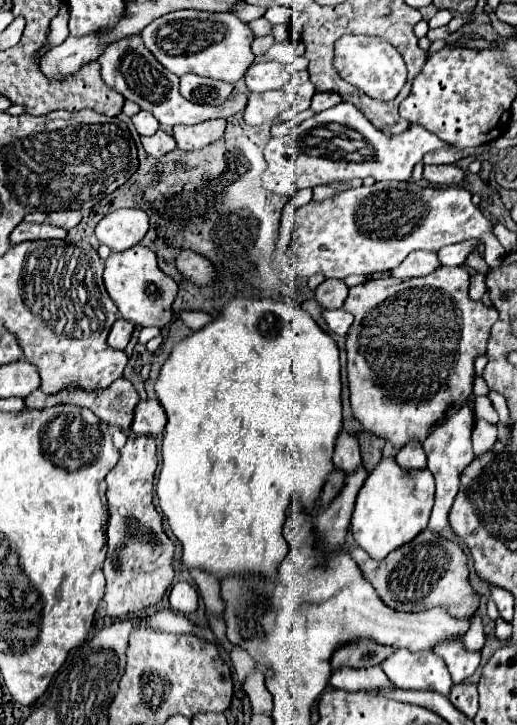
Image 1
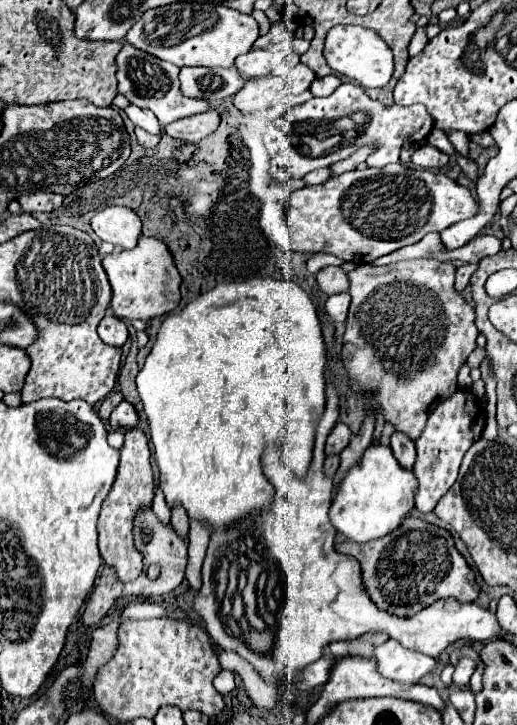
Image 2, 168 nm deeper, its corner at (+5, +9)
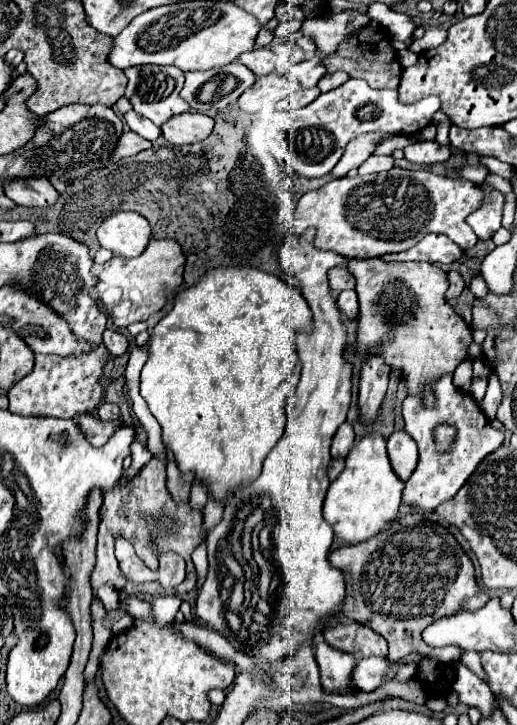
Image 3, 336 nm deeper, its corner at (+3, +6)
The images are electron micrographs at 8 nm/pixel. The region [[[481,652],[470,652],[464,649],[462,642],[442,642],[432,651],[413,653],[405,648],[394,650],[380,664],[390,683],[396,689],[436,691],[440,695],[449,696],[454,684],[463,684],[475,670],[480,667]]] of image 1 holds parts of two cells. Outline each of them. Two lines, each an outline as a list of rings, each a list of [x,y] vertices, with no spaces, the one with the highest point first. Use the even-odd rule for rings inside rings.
[[[461,641],[442,642],[432,650],[445,660],[454,684],[463,684],[480,667],[481,652],[465,650]]]
[[[399,648],[380,667],[396,689],[436,691],[449,696],[454,685],[445,660],[433,650],[413,653]]]

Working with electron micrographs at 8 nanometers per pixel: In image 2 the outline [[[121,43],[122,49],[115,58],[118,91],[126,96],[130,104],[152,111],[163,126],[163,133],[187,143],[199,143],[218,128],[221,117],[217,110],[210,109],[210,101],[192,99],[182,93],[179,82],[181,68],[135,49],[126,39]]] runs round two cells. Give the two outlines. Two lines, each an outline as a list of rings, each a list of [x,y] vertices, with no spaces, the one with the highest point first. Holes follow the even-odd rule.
[[[126,39],[121,40],[122,49],[115,58],[117,72],[116,79],[118,91],[126,96],[130,104],[153,112],[161,126],[170,122],[195,116],[210,109],[210,101],[204,99],[192,99],[182,93],[179,82],[181,68],[170,62],[155,58],[143,50],[135,49]]]
[[[212,109],[201,114],[195,114],[195,116],[170,122],[163,127],[163,133],[187,143],[199,143],[200,140],[209,136],[218,128],[220,120],[219,112]]]

